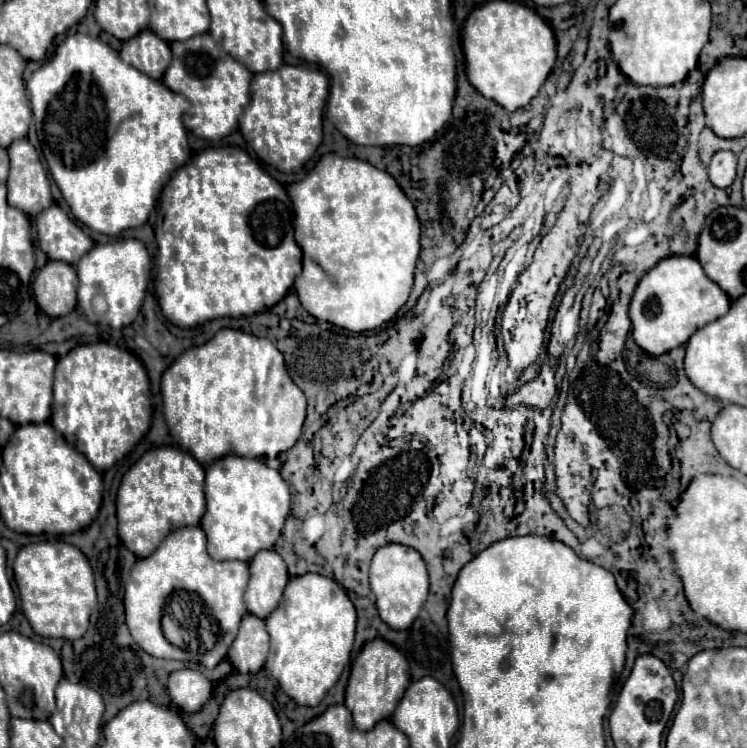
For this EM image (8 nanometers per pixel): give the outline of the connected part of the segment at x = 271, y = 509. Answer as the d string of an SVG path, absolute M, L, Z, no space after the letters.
M229 453L207 465L205 473L207 511L201 527L207 535L209 555L217 561L249 561L261 549L273 549L291 511L291 491L279 471L267 467L262 458L247 459Z

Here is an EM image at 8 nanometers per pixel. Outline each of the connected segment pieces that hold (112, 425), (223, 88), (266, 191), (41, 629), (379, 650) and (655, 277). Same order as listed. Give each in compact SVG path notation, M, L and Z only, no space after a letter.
M109 343L77 345L57 361L53 383L53 415L51 425L77 449L97 471L105 471L121 461L149 431L151 423L151 389L143 363L127 349Z
M209 33L195 35L187 41L171 43L173 61L163 75L163 83L187 97L189 107L183 113L185 127L203 139L219 141L237 129L237 119L243 107L249 103L251 71L235 61Z
M236 146L205 149L196 153L189 163L185 163L185 167L175 171L173 179L165 185L159 198L154 233L157 242L157 249L153 257L153 263L157 269L155 293L157 293L163 315L177 327L195 327L211 319L217 319L217 317L243 317L243 315L253 315L253 313L271 309L293 287L295 275L301 273L301 247L299 245L295 247L295 237L293 237L293 203L287 195L285 186L275 181L267 171L263 171L259 163L247 151Z
M41 541L19 549L13 563L21 607L33 631L43 637L79 639L89 627L89 615L97 606L93 569L83 551L65 541Z
M385 639L365 643L351 663L349 683L345 689L345 707L353 713L353 721L361 731L369 731L377 721L389 719L409 685L409 663L405 655Z
M671 255L647 271L647 275L639 281L629 305L629 319L633 323L631 333L643 351L649 355L663 355L685 345L697 329L725 315L729 307L731 301L725 291L721 291L721 287L703 273L703 267L695 257Z

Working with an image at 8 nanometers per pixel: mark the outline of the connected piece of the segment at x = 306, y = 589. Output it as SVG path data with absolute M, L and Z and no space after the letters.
M305 573L299 577L291 577L285 587L285 595L281 599L281 607L277 607L277 611L273 611L269 619L265 619L265 625L267 633L271 635L271 651L265 667L271 671L271 675L279 681L281 689L293 701L309 707L319 705L325 693L337 683L339 675L343 673L345 665L351 659L357 613L343 587L339 587L333 579L319 573Z

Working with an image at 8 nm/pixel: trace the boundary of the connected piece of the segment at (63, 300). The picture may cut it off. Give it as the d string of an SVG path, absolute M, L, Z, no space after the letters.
M49 261L33 281L35 299L49 317L61 317L77 305L77 271L65 261Z

